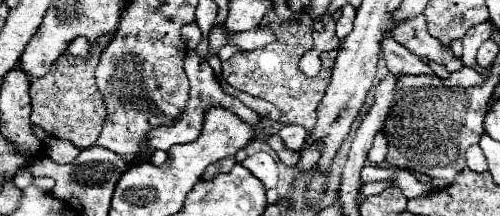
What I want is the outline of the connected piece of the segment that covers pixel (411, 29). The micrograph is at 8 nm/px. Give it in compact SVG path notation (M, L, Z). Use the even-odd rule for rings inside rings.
M416 16L412 20L406 20L404 24L396 26L394 30L390 30L390 34L394 36L396 42L400 42L402 46L406 46L412 54L420 56L420 58L428 58L434 62L428 62L428 66L438 74L438 76L446 76L448 72L460 70L464 66L462 58L456 58L454 52L450 48L446 48L444 44L440 44L440 40L432 38L426 30L426 22L424 16ZM446 66L446 70L444 70Z

